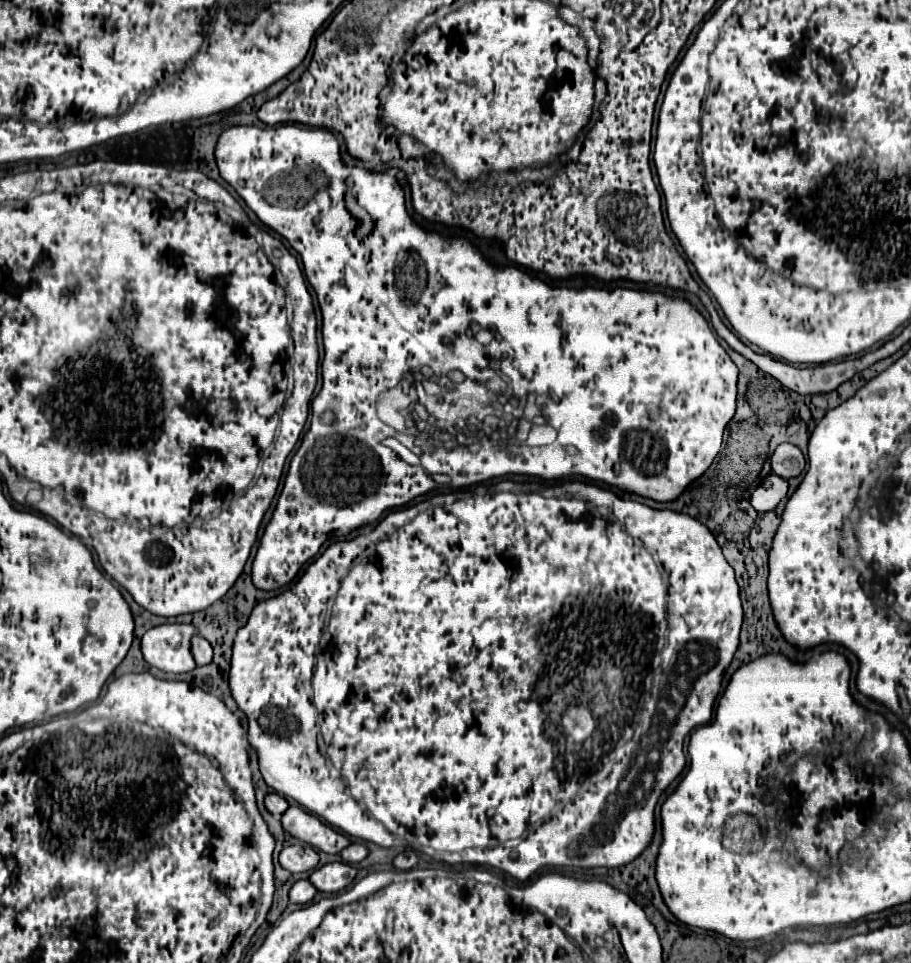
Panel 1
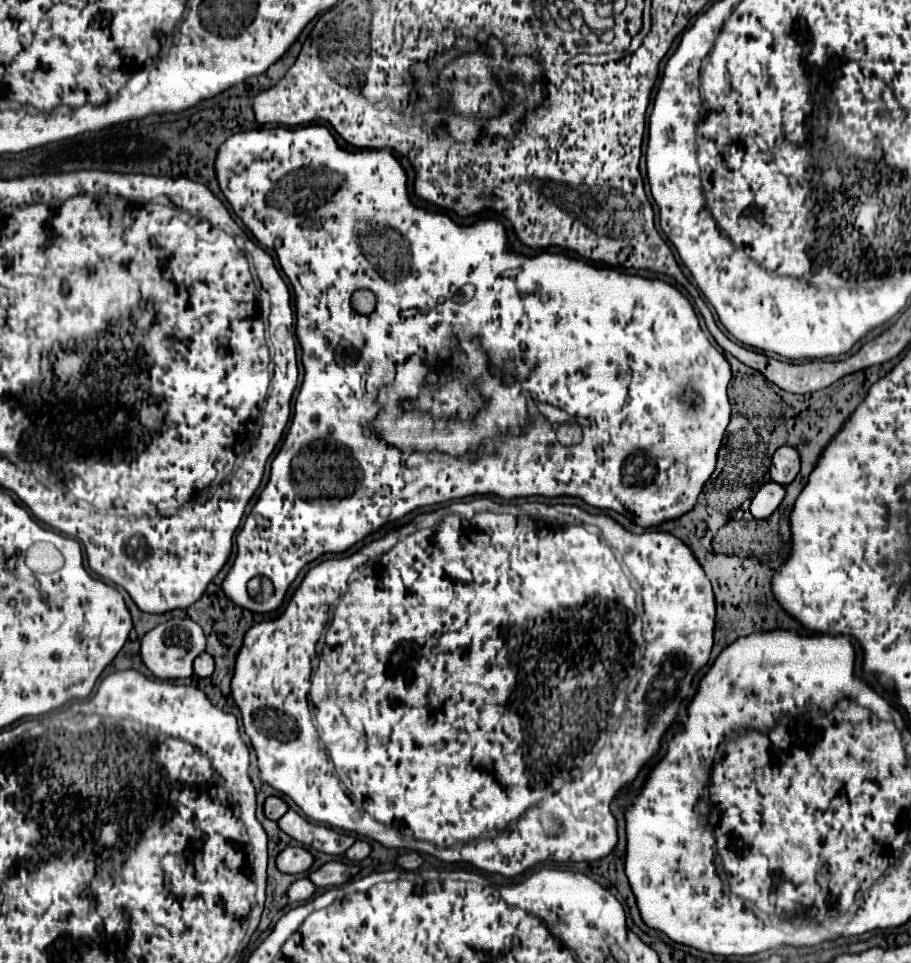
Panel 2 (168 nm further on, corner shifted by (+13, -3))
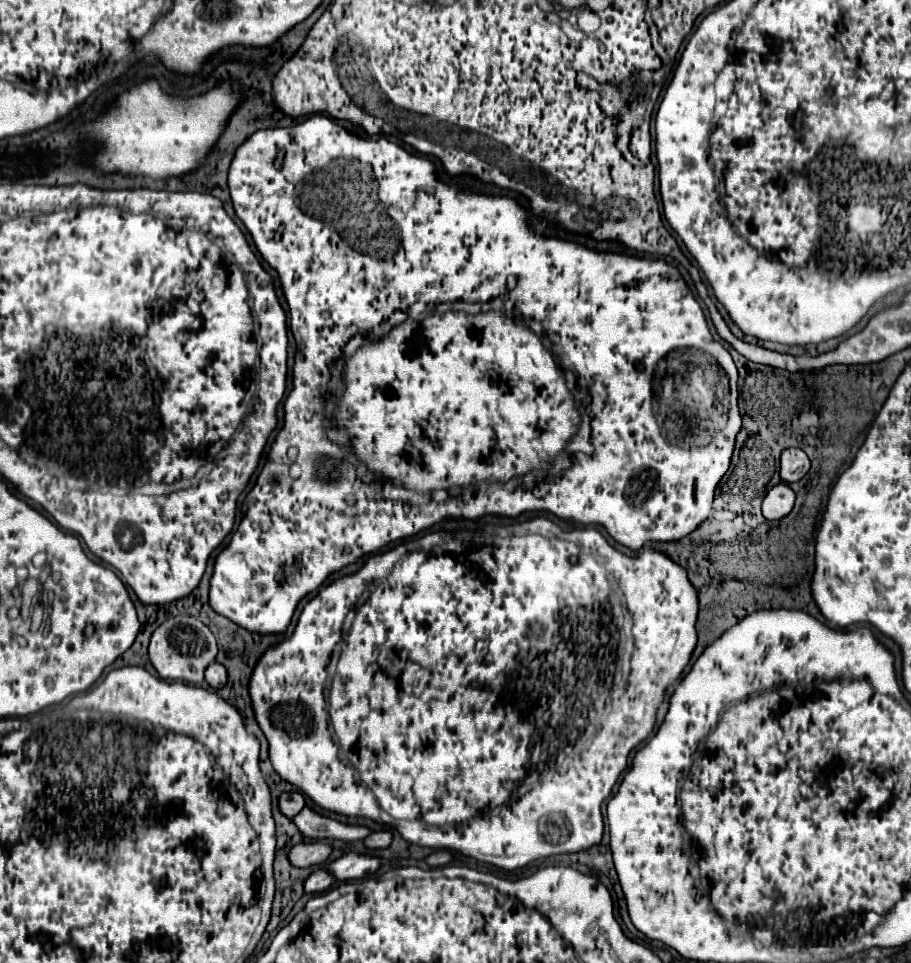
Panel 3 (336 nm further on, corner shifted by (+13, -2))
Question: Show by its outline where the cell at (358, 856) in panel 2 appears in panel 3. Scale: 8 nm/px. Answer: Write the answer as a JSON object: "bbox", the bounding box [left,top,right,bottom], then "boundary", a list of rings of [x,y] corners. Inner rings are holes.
{"bbox":[364,830,392,850],"boundary":[[[380,830],[380,832],[372,832],[370,836],[364,838],[364,846],[368,850],[380,850],[380,848],[388,848],[392,840],[392,834],[388,830]]]}

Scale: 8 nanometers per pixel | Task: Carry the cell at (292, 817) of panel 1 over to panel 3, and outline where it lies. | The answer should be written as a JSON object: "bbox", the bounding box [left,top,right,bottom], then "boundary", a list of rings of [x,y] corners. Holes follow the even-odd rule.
{"bbox":[294,808,370,842],"boundary":[[[302,808],[294,818],[296,828],[312,840],[342,840],[342,842],[356,842],[364,840],[370,830],[366,826],[344,824],[328,816],[320,816],[310,808]]]}

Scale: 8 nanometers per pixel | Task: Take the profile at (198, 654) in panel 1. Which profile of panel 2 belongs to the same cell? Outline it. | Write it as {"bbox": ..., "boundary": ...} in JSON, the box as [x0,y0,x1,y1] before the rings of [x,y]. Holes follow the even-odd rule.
{"bbox":[194,653,214,677],"boundary":[[[202,653],[196,661],[194,661],[194,673],[198,677],[210,677],[214,673],[214,659],[208,653]]]}

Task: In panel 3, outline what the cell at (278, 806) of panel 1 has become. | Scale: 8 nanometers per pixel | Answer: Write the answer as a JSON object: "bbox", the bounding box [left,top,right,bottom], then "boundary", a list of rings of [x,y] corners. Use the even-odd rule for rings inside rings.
{"bbox":[278,792,304,818],"boundary":[[[284,792],[278,798],[278,808],[284,816],[294,818],[304,808],[304,796],[300,792]]]}

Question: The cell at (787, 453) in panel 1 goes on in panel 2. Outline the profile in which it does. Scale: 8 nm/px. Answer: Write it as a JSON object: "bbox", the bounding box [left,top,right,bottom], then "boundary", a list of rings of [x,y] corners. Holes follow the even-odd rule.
{"bbox":[770,447,800,485],"boundary":[[[780,447],[774,453],[770,475],[780,485],[790,485],[800,473],[800,457],[794,447]]]}

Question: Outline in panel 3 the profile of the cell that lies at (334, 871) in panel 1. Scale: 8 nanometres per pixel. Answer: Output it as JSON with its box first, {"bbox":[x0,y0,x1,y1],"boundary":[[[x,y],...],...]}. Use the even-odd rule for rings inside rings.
{"bbox":[328,852,380,882],"boundary":[[[348,852],[344,856],[340,856],[338,860],[334,860],[330,866],[328,866],[328,872],[344,882],[344,880],[360,880],[372,872],[376,872],[380,866],[380,860],[376,856],[370,856],[370,854],[354,854],[354,852]]]}

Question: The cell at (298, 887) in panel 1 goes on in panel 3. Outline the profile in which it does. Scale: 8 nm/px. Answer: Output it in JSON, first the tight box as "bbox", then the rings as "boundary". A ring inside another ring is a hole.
{"bbox":[304,870,334,894],"boundary":[[[316,870],[316,872],[312,872],[312,874],[306,878],[306,882],[304,882],[304,892],[306,892],[306,894],[318,894],[318,892],[328,890],[332,884],[334,884],[334,878],[332,878],[326,870]]]}

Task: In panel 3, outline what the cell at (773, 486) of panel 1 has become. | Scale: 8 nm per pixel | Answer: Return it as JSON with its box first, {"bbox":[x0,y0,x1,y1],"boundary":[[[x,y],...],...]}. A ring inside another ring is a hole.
{"bbox":[762,482,796,520],"boundary":[[[784,482],[776,484],[766,494],[766,498],[762,502],[762,514],[764,514],[764,518],[778,520],[778,518],[790,514],[792,506],[794,506],[794,498],[796,498],[796,494],[794,494],[794,490],[788,484],[784,484]]]}

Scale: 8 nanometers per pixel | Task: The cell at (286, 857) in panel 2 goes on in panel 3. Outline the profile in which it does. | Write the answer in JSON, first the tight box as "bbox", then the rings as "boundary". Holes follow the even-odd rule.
{"bbox":[288,842,330,868],"boundary":[[[312,842],[312,844],[296,844],[290,854],[288,860],[292,866],[296,868],[308,868],[314,864],[324,862],[330,856],[330,846],[324,842]]]}

